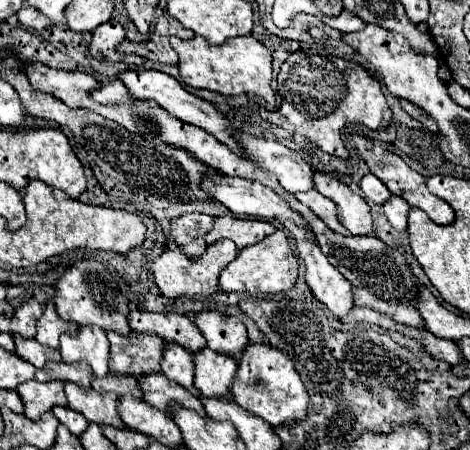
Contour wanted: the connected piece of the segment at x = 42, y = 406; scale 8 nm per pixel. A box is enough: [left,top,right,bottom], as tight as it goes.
[17,380,67,420]

